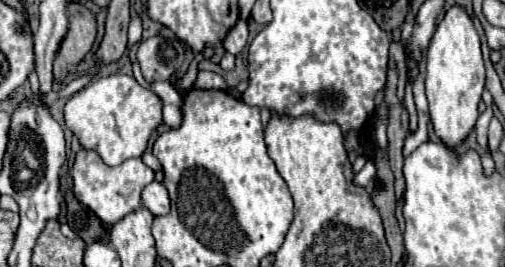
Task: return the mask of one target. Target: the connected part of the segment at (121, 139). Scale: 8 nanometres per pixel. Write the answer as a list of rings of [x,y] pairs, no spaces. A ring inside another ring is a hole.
[[[115,73],[109,77],[99,77],[75,93],[65,105],[65,123],[77,135],[77,139],[83,147],[97,151],[107,165],[119,165],[125,159],[141,157],[145,153],[151,133],[163,123],[161,111],[163,111],[163,101],[155,91],[139,85],[133,75]]]

